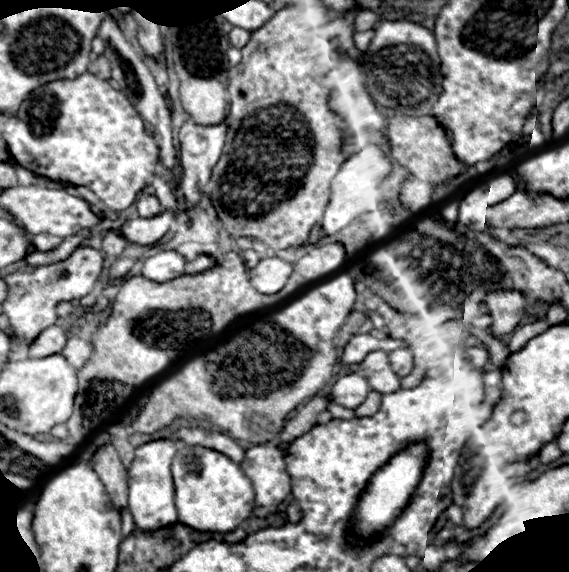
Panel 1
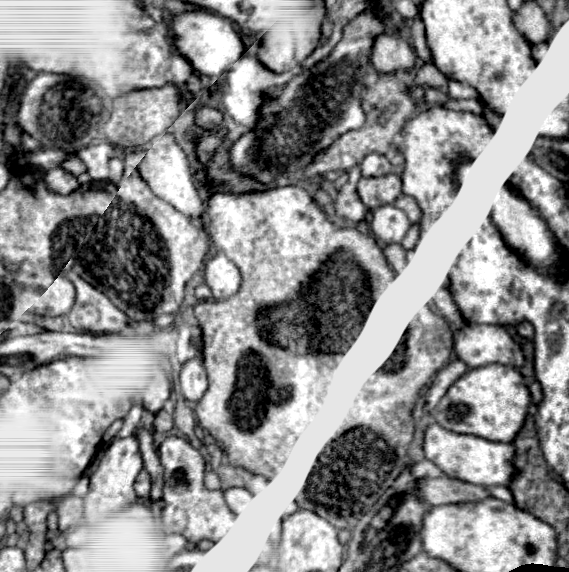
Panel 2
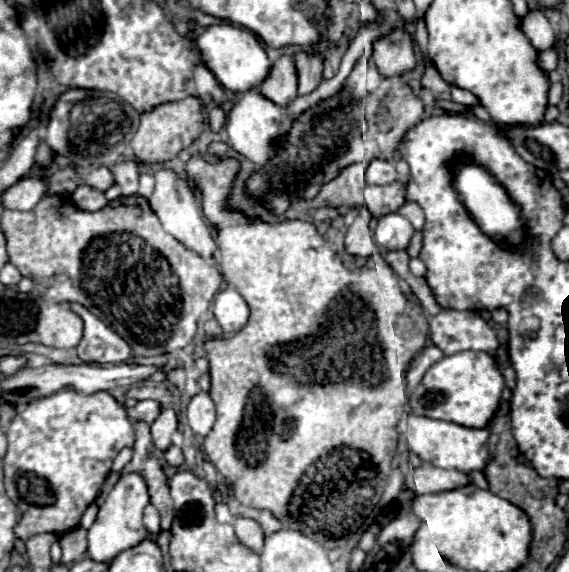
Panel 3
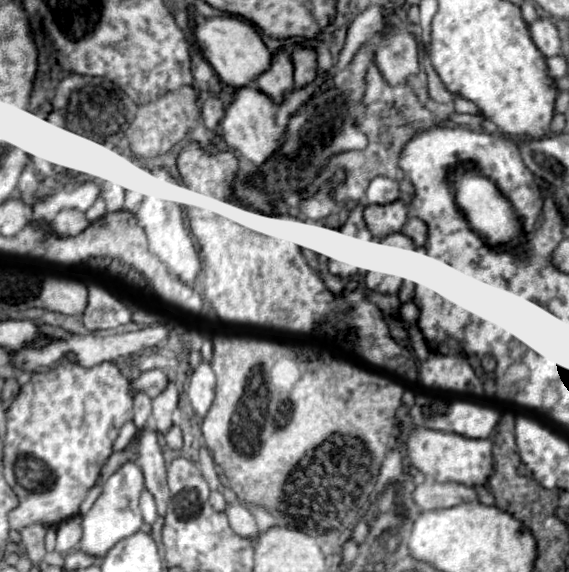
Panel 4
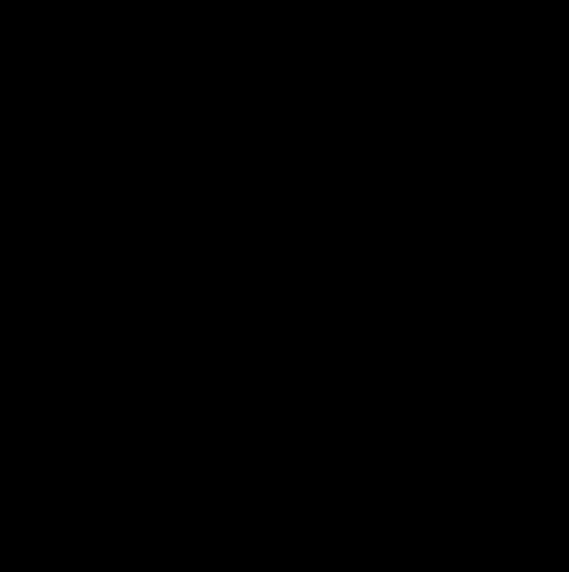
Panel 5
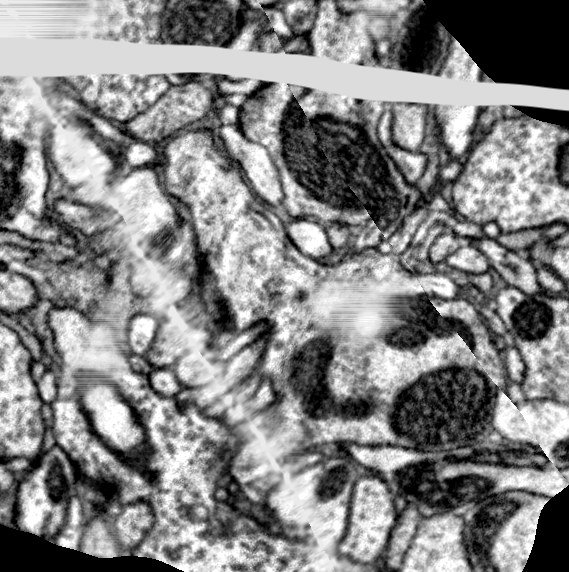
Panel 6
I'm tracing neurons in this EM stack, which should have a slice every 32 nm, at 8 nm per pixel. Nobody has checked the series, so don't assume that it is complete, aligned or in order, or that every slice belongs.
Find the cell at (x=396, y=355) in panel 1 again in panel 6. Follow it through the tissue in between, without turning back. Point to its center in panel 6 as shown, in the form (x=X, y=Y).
(x=142, y=330)

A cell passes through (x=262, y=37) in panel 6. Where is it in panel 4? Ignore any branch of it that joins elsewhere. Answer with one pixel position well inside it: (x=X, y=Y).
(x=68, y=222)

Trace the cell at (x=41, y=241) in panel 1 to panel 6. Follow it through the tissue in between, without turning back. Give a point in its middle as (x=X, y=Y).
(x=548, y=281)

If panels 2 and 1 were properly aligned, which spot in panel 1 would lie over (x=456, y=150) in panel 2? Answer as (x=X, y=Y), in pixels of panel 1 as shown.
(x=438, y=432)

